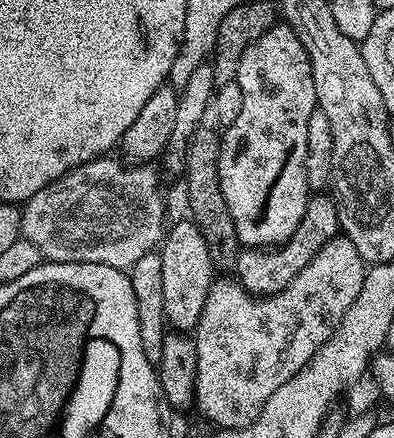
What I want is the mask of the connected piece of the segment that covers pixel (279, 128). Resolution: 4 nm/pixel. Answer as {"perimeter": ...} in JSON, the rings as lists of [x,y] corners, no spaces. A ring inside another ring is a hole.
{"perimeter":[[[273,24],[243,51],[237,83],[240,95],[244,95],[244,103],[240,103],[236,123],[225,126],[220,137],[220,191],[224,191],[232,223],[236,223],[239,246],[269,249],[283,245],[296,227],[300,227],[300,219],[304,219],[306,205],[312,196],[310,184],[306,182],[308,119],[312,119],[312,111],[318,108],[318,96],[306,48],[289,25]]]}

